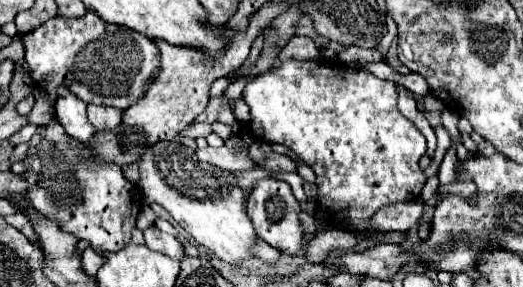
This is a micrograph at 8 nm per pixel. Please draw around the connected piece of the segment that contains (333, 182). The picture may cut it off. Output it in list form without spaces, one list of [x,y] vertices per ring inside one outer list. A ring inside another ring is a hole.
[[[283,60],[281,66],[269,68],[247,82],[243,100],[251,110],[247,134],[259,142],[283,144],[297,154],[315,174],[319,186],[319,216],[351,228],[357,224],[363,232],[367,220],[385,204],[417,200],[425,174],[419,166],[427,150],[425,136],[397,108],[395,82],[381,80],[363,68],[337,62],[335,68],[325,60]]]

